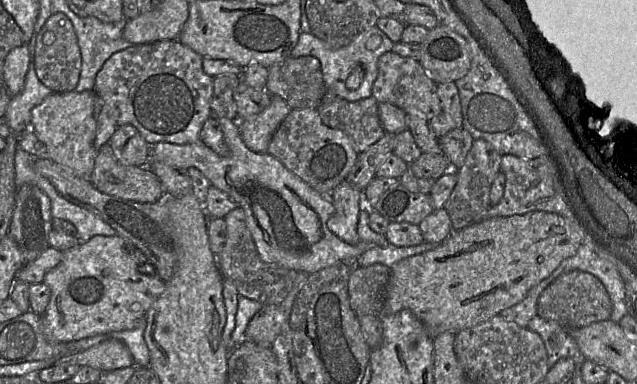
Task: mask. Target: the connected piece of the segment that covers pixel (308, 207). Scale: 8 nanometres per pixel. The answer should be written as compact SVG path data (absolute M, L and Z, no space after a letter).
M217 118L217 120L222 127L224 140L229 148L228 156L218 155L201 140L187 144L162 141L151 145L151 160L184 169L195 167L210 181L211 185L227 193L243 209L247 226L259 256L264 262L312 274L337 262L355 264L359 256L372 247L377 247L361 240L351 245L333 234L327 226L327 221L335 212L330 196L318 193L268 152L251 151L241 138L238 121L228 118Z

